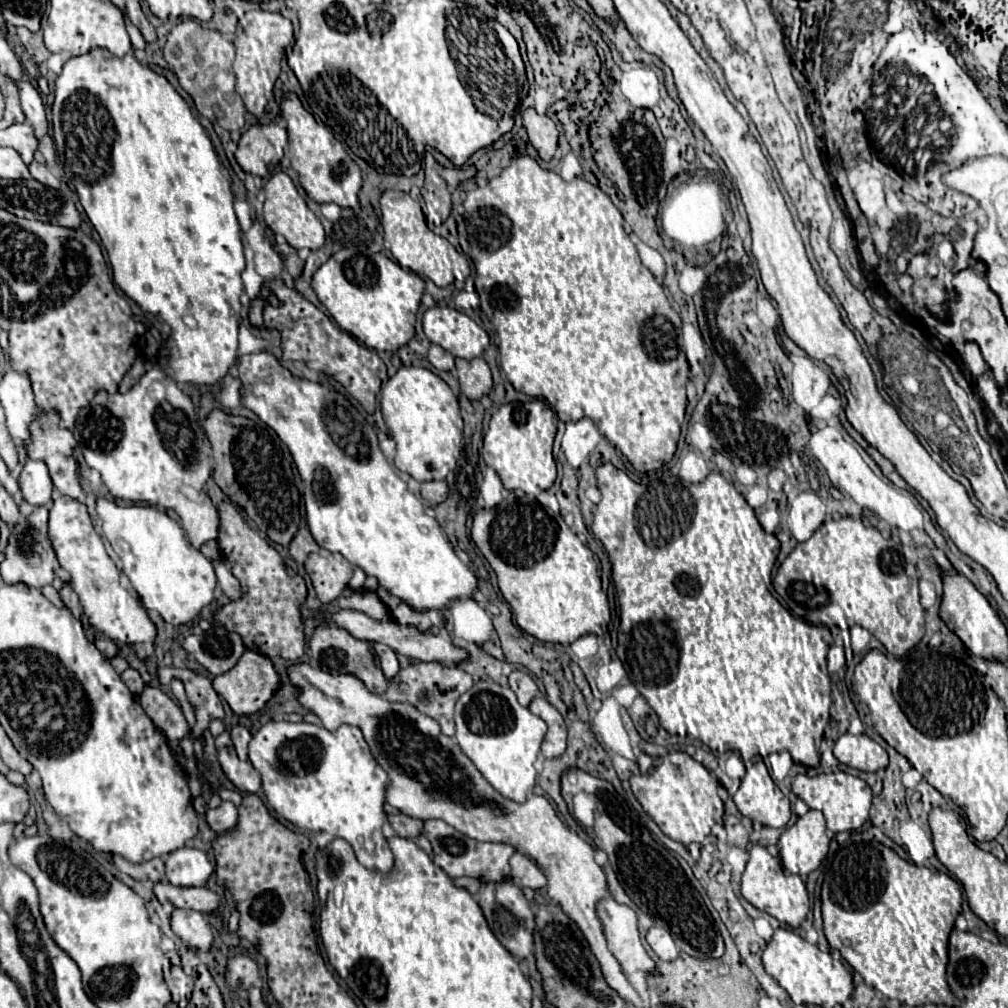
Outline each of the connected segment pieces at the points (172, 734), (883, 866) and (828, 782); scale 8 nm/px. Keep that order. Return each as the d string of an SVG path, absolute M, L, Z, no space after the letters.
M147 687L139 695L139 699L145 705L145 713L163 733L167 733L167 739L171 743L179 743L189 735L189 725L185 721L181 707L173 703L165 693L161 693L161 689Z
M855 833L851 835L837 835L833 839L833 849L829 851L829 855L825 857L825 861L821 863L821 871L823 871L823 885L821 885L821 911L823 911L823 931L825 937L829 941L829 945L833 949L837 949L843 959L865 979L867 985L875 987L877 991L881 991L885 997L889 999L897 999L903 1005L925 1005L925 1003L933 1003L933 1005L955 1005L955 995L951 993L947 981L945 981L945 967L947 967L947 941L949 941L949 933L953 929L955 917L961 911L961 889L957 885L955 879L951 879L947 873L941 873L937 869L927 869L927 867L917 867L905 859L901 859L893 849L883 847L879 841L863 841L857 839Z
M843 771L823 773L823 775L815 775L815 777L797 775L793 779L793 793L799 799L803 799L811 809L823 811L823 815L827 819L827 829L831 829L833 833L859 829L869 817L871 787L861 777L849 775L849 773L843 773Z

